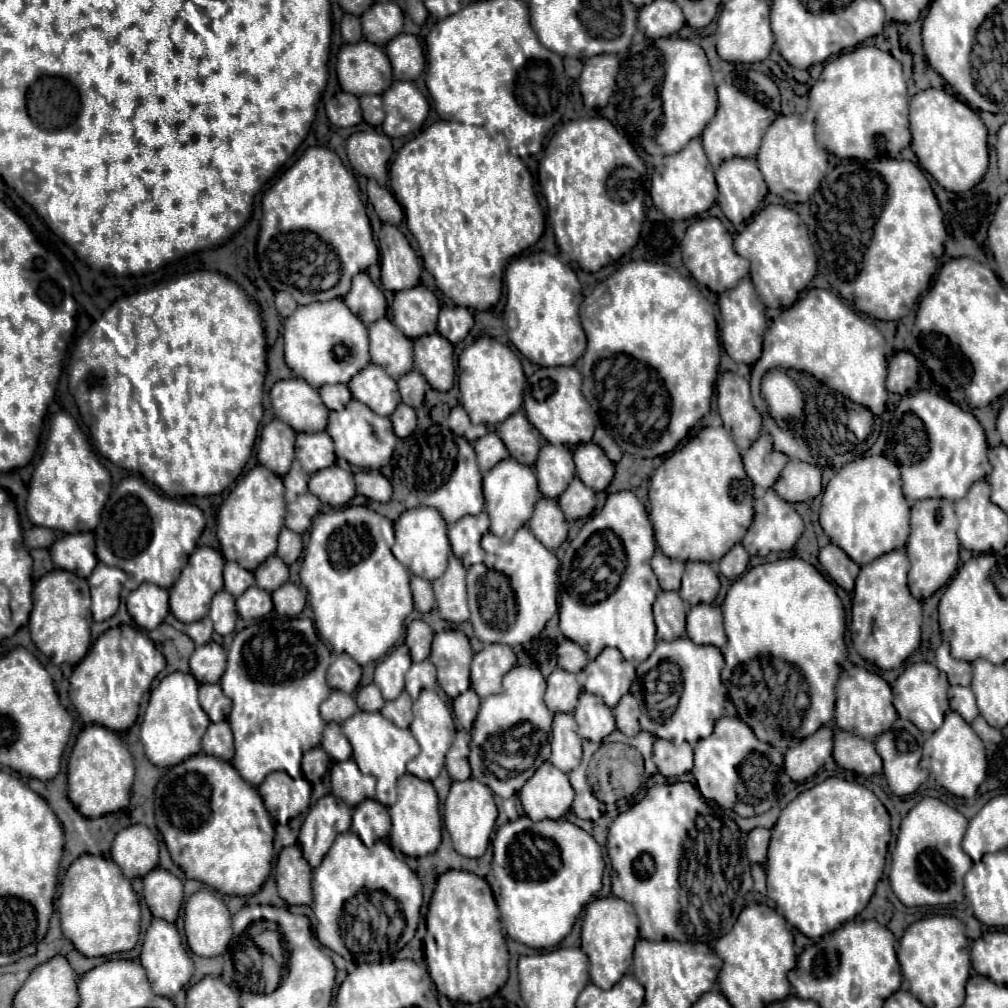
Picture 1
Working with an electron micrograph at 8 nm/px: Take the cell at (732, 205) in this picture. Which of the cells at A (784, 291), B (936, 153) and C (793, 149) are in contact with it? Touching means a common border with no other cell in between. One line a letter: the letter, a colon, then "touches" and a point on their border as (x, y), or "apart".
A: touches (751, 216)
B: apart
C: touches (762, 174)

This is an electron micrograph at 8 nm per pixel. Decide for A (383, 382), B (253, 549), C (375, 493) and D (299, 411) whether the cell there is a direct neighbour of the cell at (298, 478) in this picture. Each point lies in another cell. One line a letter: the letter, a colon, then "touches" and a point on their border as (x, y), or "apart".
A: apart
B: touches (284, 488)
C: apart
D: apart

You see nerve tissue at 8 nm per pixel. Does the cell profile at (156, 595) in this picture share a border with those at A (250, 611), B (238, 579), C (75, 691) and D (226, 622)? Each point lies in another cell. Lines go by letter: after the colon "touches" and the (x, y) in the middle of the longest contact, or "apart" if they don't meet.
A: apart
B: apart
C: touches (139, 628)
D: apart

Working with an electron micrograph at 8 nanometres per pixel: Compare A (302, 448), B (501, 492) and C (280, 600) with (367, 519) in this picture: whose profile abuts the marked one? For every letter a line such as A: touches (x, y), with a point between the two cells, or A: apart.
A: apart
B: apart
C: touches (306, 593)

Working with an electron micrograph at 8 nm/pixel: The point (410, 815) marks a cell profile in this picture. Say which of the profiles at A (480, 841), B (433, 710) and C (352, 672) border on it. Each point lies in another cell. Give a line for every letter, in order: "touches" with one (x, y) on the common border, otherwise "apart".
A: touches (442, 816)
B: touches (418, 776)
C: apart

